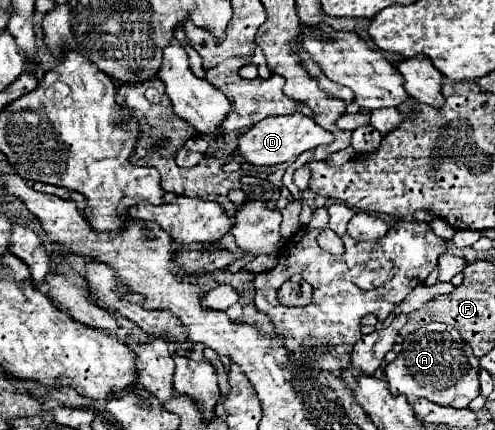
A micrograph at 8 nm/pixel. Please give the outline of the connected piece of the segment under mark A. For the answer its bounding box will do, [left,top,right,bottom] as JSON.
[385,322,479,408]

